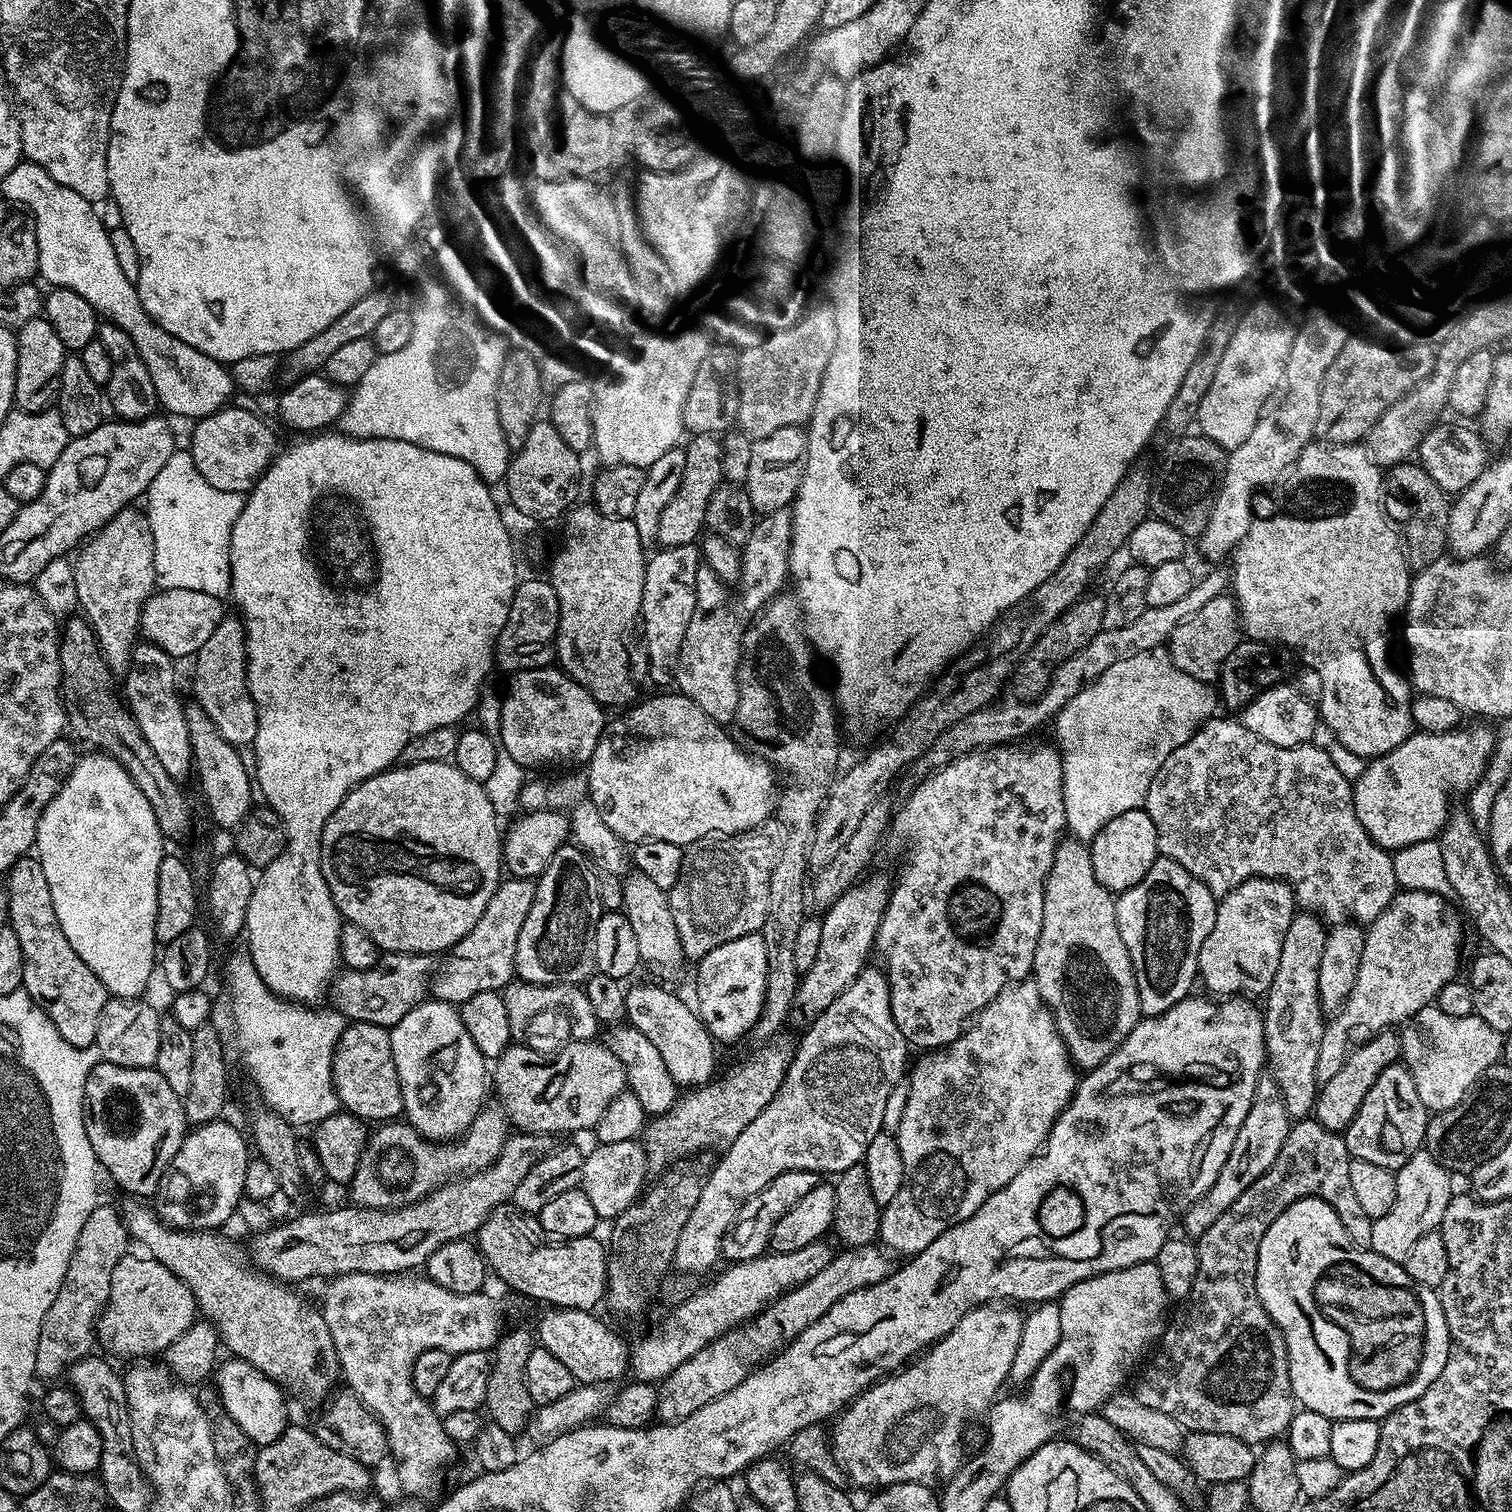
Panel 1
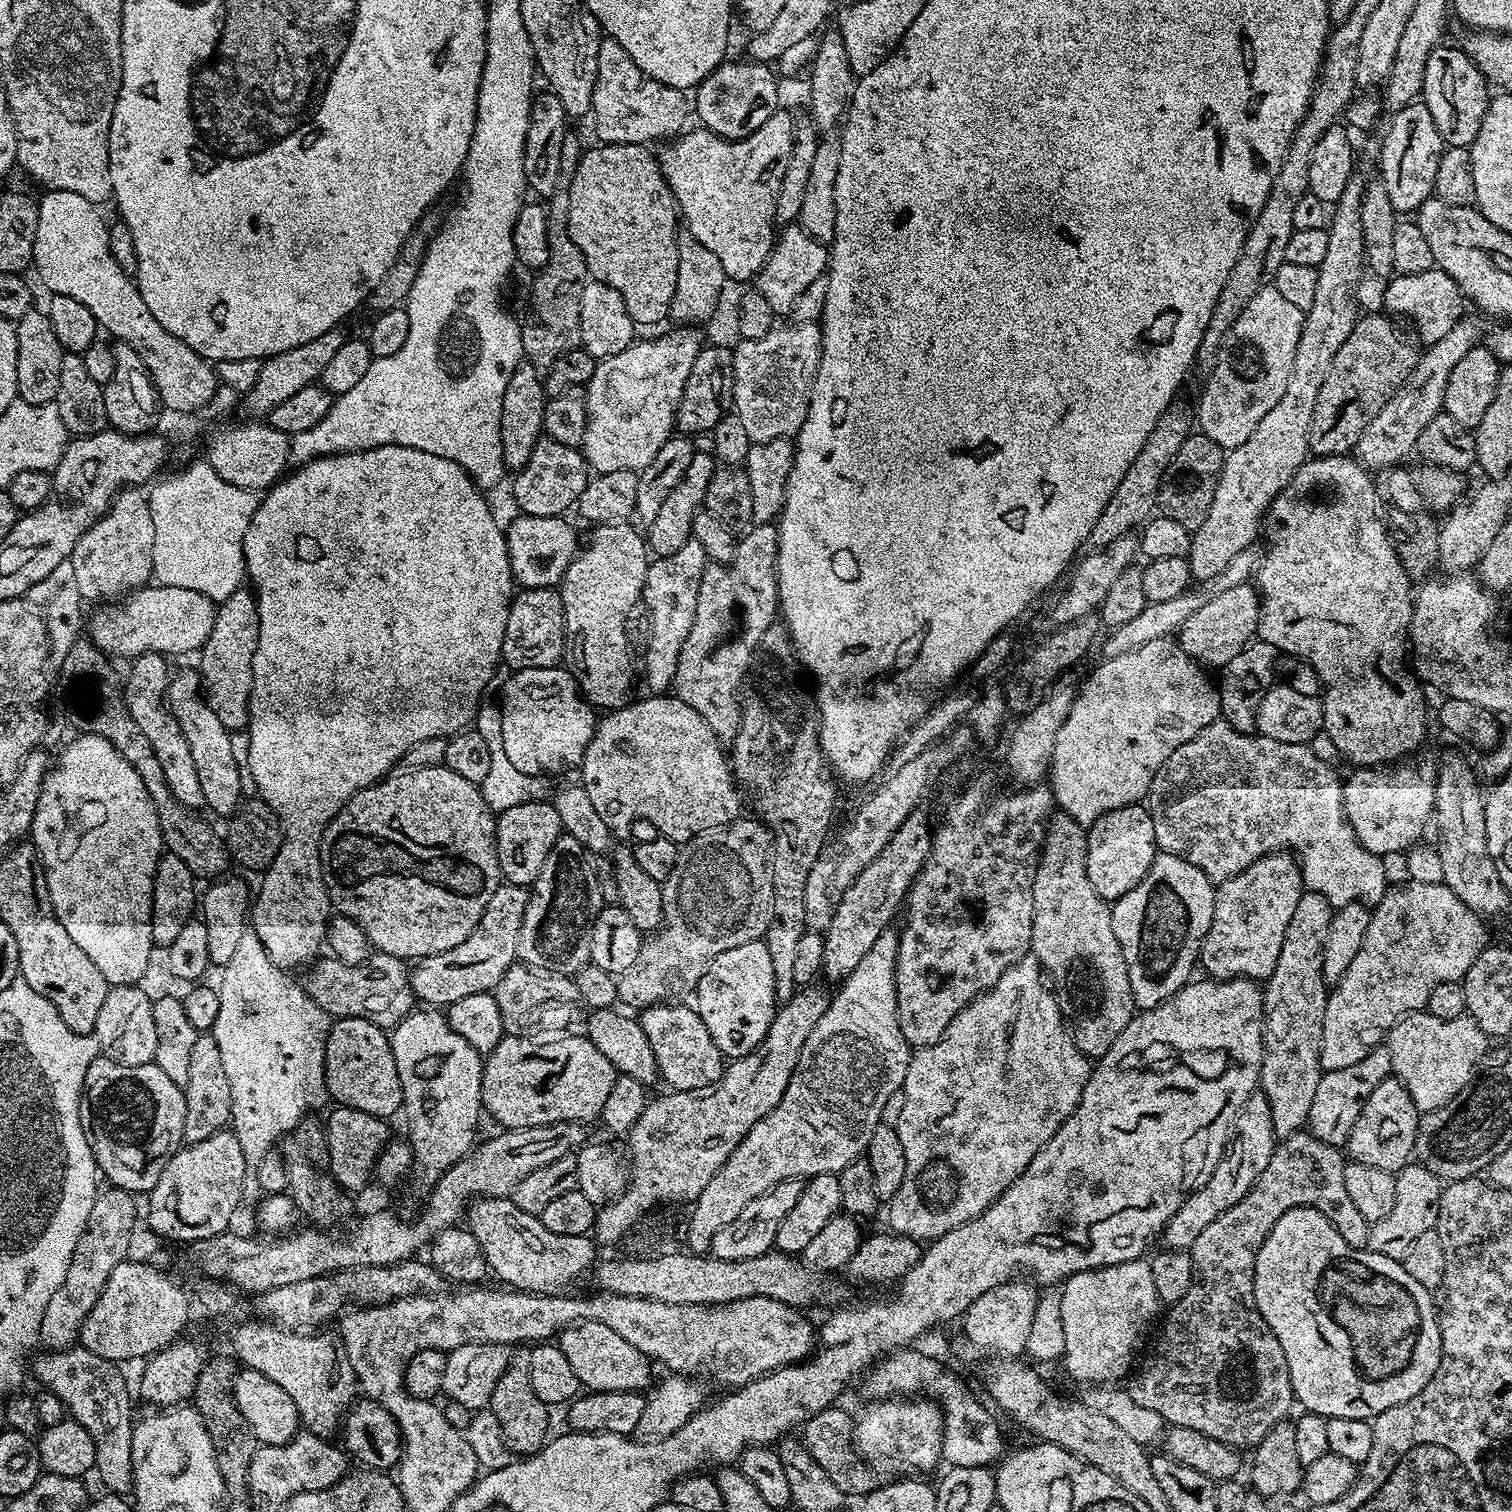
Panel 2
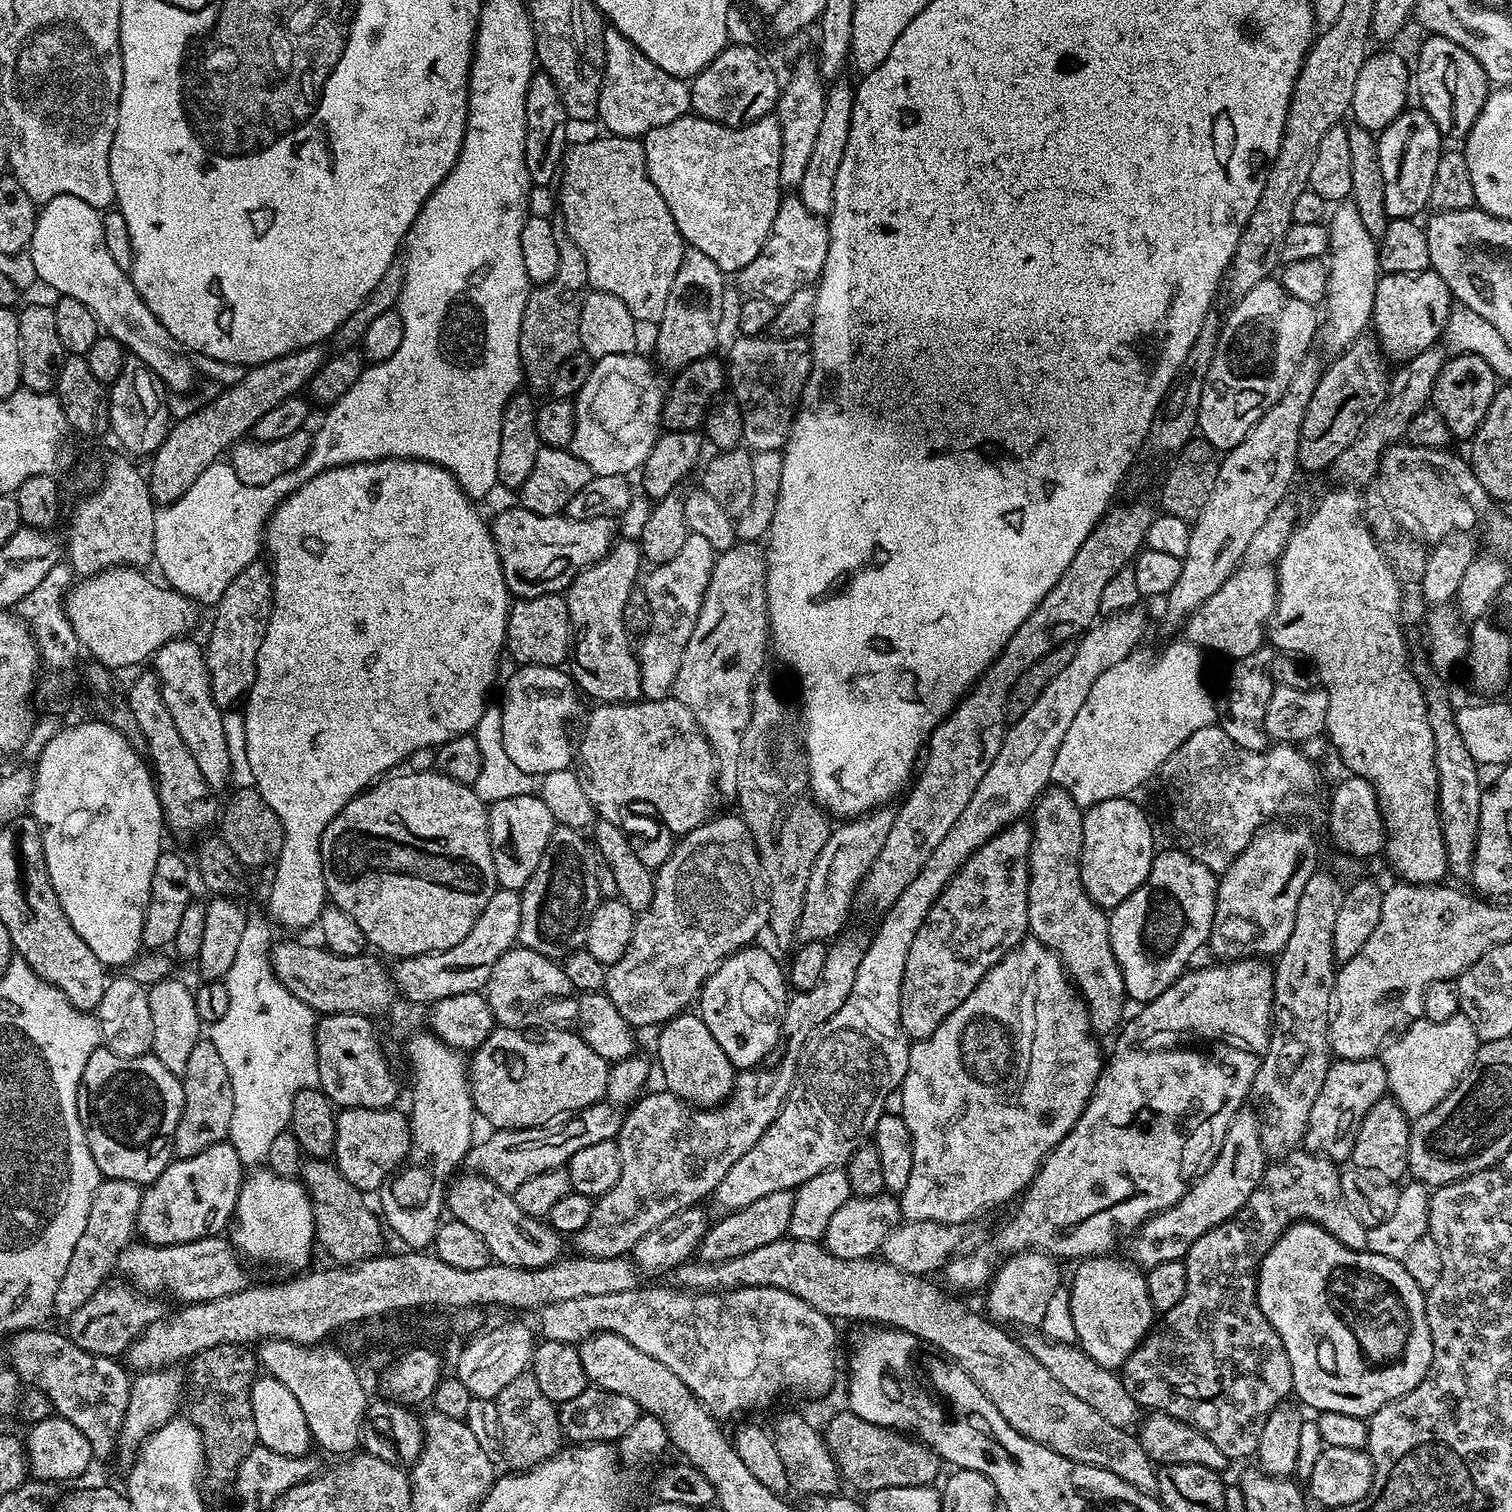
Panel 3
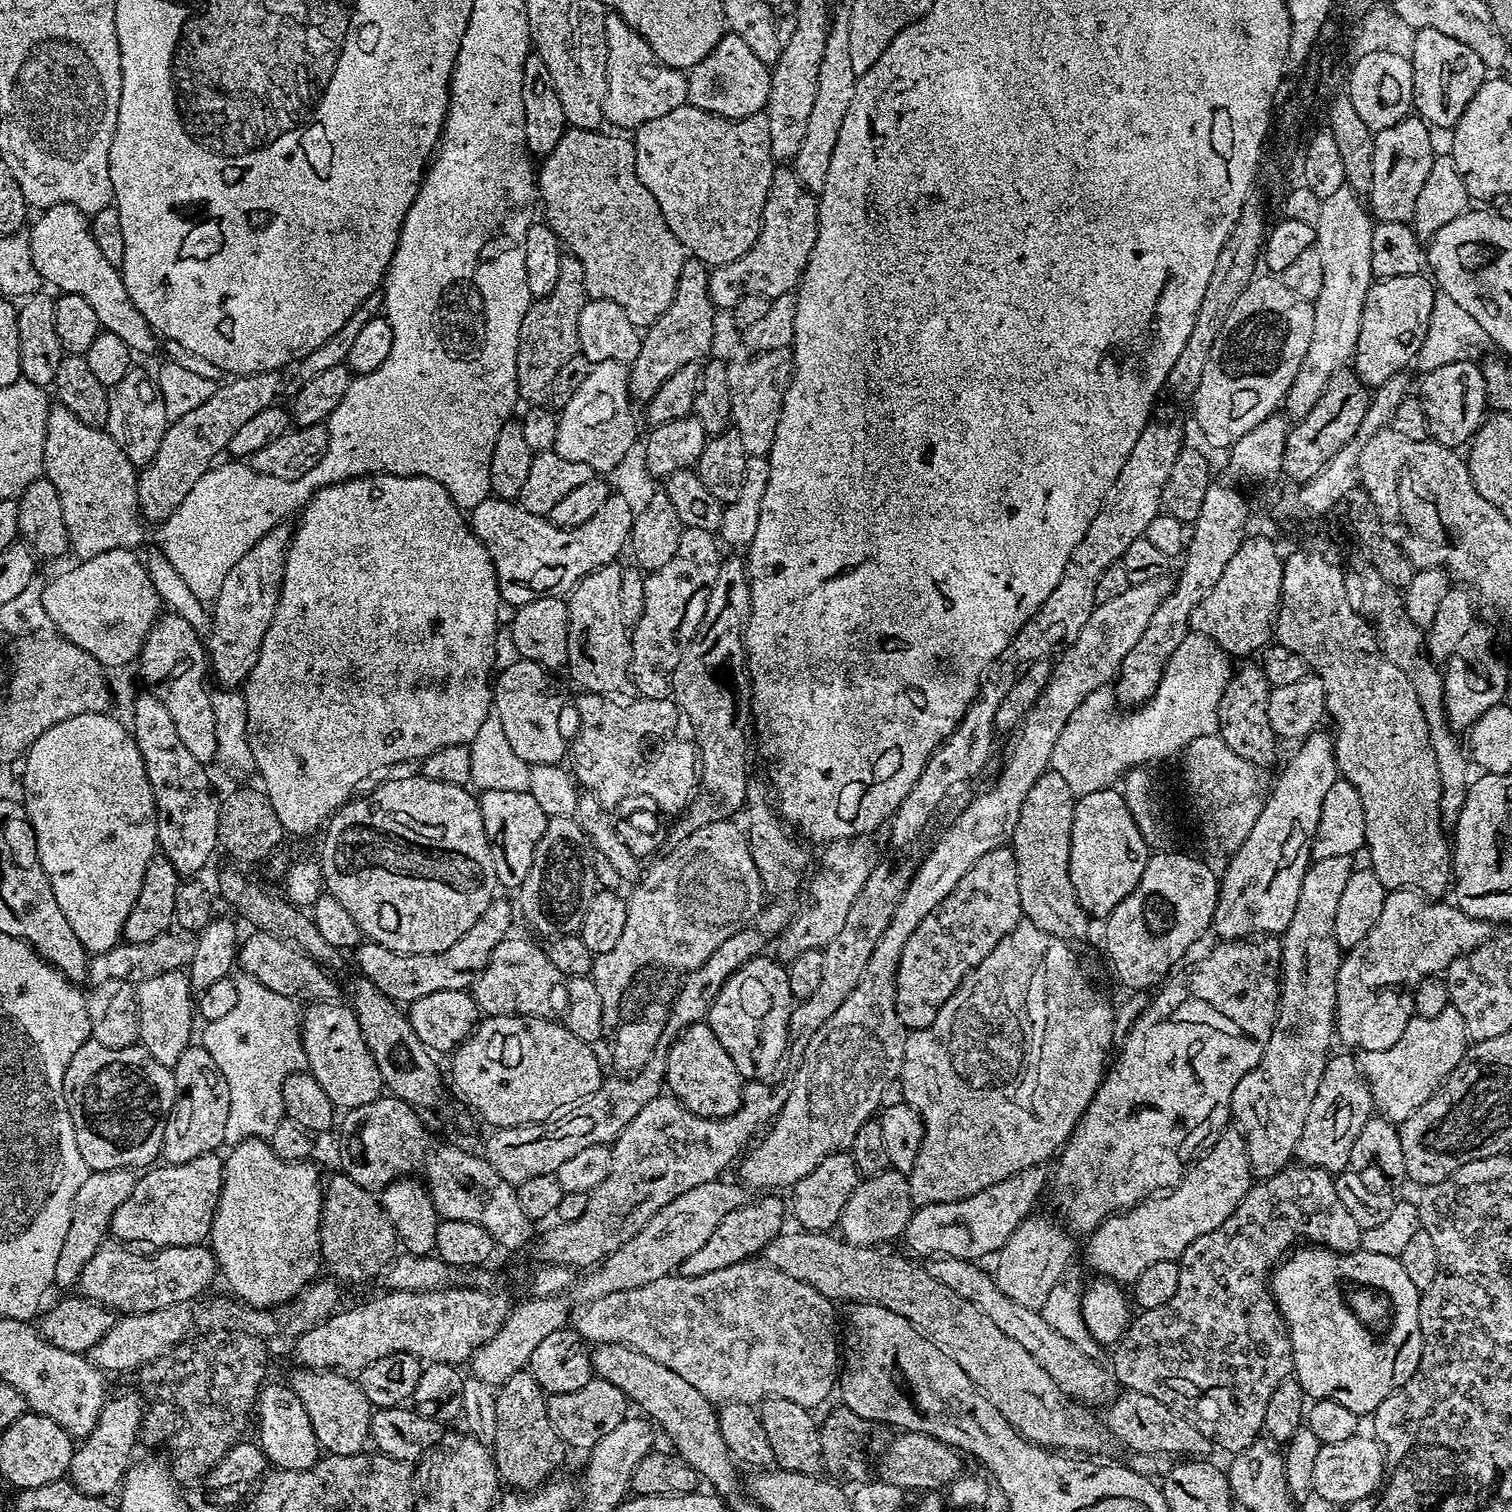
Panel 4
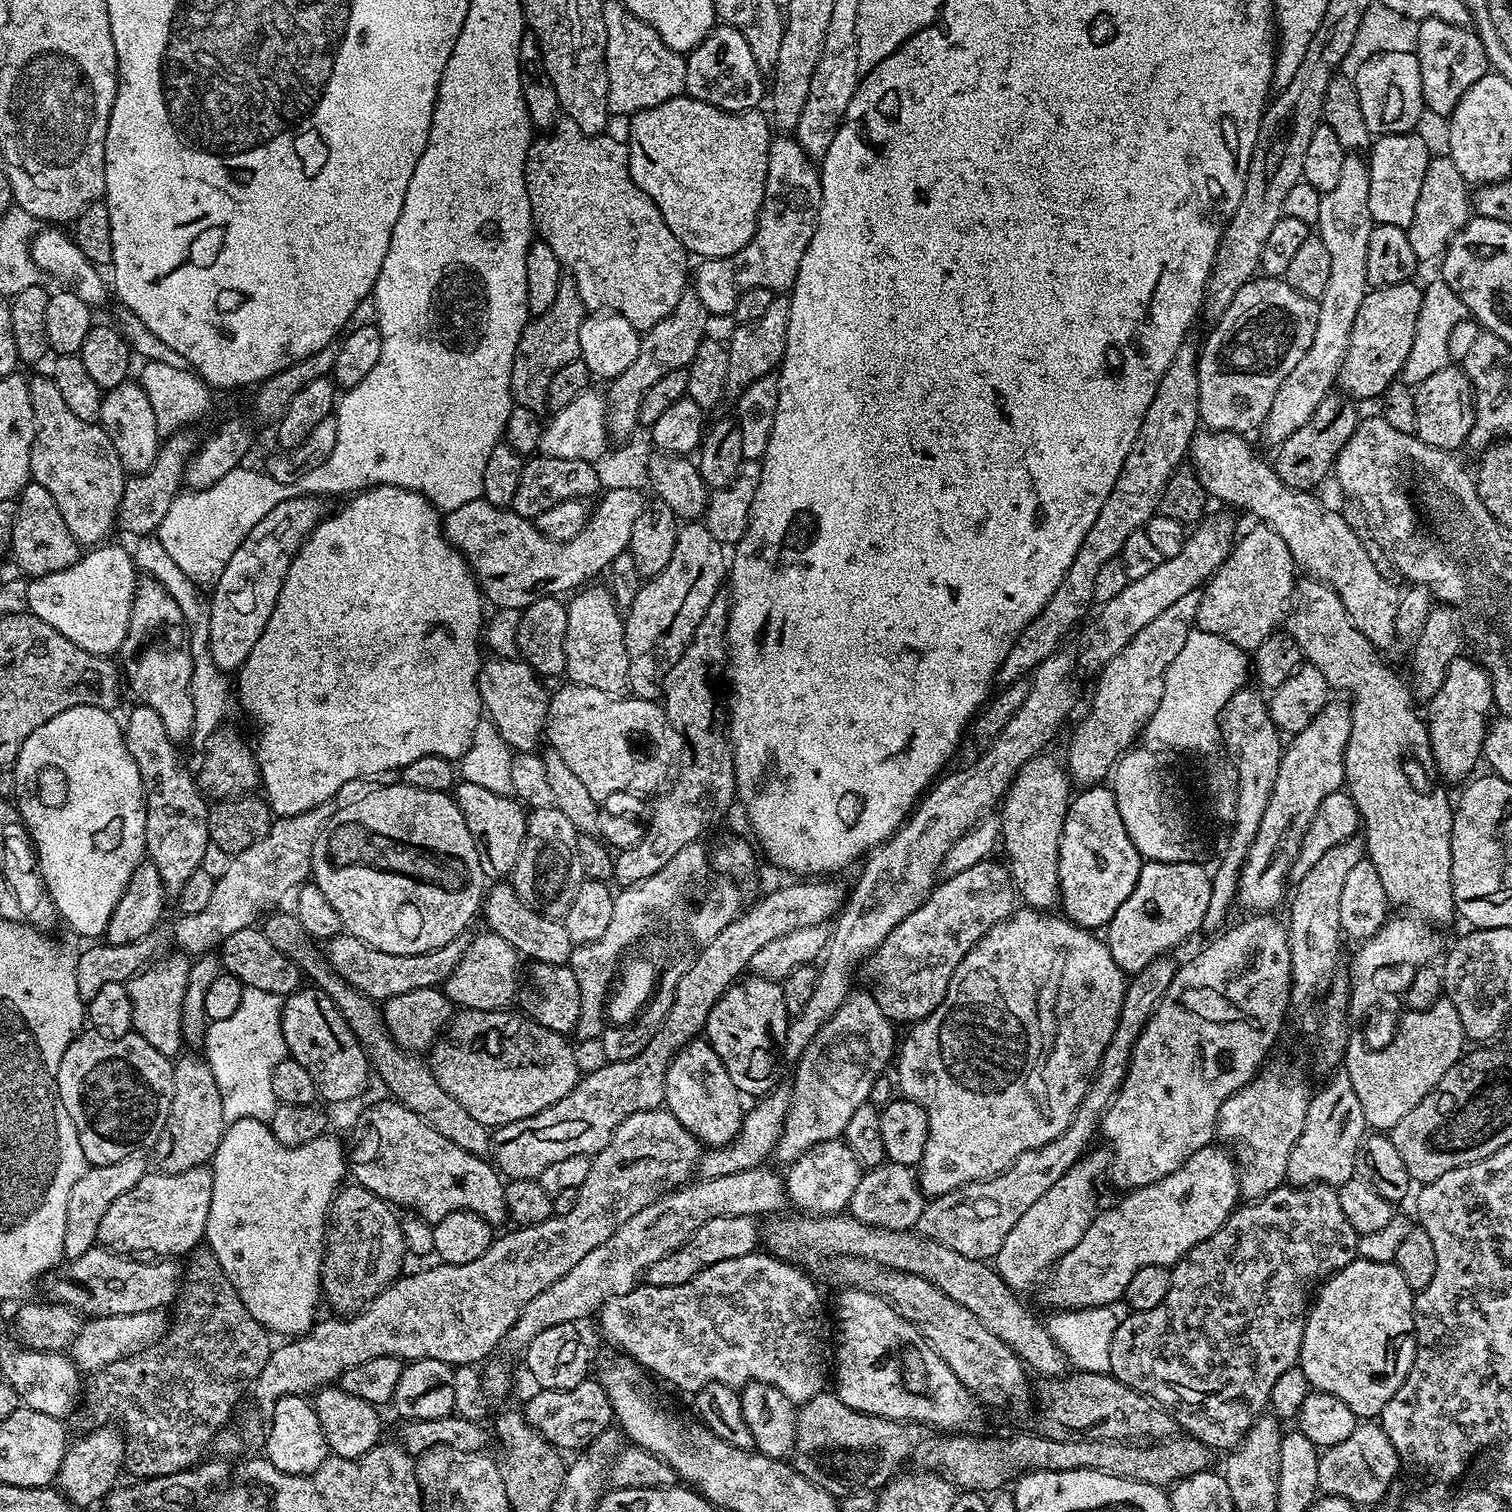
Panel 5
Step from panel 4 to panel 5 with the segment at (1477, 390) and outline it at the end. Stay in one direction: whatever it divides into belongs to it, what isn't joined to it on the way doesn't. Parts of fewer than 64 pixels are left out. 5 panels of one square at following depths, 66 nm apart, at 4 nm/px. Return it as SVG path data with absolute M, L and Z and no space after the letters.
M1449 366L1430 374L1426 382L1415 385L1412 393L1414 402L1415 436L1426 446L1440 448L1443 452L1455 453L1456 448L1468 444L1468 436L1476 421L1476 409L1472 399L1472 384L1463 367Z

